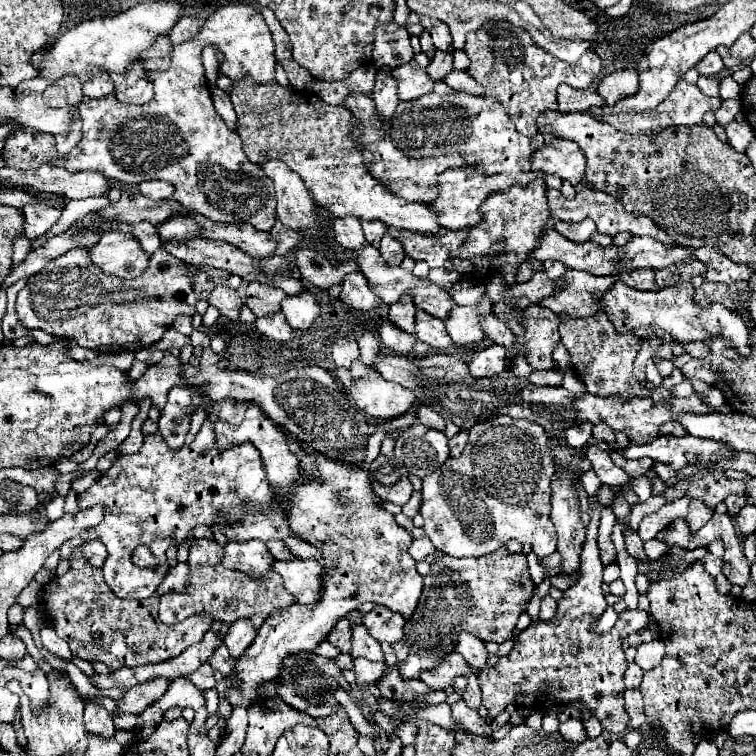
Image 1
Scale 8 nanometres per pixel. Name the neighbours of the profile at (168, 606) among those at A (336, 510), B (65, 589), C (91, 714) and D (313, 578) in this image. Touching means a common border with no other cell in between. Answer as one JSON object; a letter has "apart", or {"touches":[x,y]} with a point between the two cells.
{"A":{"touches":[272,612]},"B":{"touches":[170,592]},"C":"apart","D":{"touches":[284,586]}}

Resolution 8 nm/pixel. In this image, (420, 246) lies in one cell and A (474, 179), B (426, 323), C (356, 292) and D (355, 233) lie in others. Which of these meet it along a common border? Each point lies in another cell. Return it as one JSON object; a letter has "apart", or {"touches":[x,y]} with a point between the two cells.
{"A":{"touches":[455,229]},"B":"apart","C":"apart","D":"apart"}

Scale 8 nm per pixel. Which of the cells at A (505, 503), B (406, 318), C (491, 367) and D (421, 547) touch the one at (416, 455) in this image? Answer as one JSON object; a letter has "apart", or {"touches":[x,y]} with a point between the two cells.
{"A":{"touches":[436,470]},"B":"apart","C":"apart","D":"apart"}

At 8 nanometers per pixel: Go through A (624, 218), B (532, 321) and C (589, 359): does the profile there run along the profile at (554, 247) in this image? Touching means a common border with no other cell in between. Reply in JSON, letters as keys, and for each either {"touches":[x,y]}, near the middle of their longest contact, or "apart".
{"A":{"touches":[657,240]},"B":"apart","C":"apart"}

